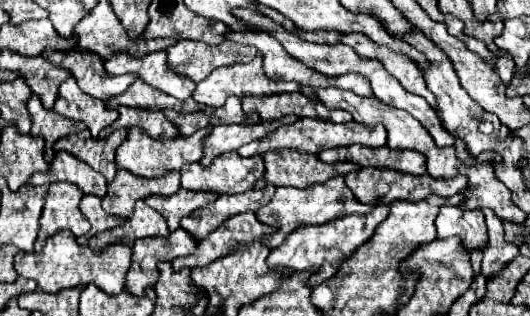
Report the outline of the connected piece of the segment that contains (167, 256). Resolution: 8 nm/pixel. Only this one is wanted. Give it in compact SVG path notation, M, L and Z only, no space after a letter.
M177 228L169 236L161 238L141 238L133 246L131 268L127 272L127 286L125 290L133 296L145 296L149 288L153 288L159 280L159 262L171 262L179 256L193 254L197 244L189 240L183 228Z

